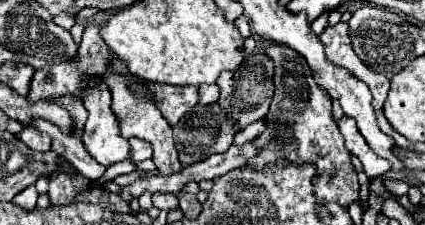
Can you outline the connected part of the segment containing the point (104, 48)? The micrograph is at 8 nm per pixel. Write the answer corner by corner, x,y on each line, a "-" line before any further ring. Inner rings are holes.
88,25
84,29
84,35
82,35
82,41
80,41
80,49
78,49
78,59
76,61
68,61
68,63
60,63
60,65
50,65
50,67
44,67
44,69
38,69
30,81
30,91
28,91
28,97
30,101
44,101
44,99
50,99
50,97
58,97
58,95
76,95
76,97
82,97
84,95
84,89
86,89
86,79
92,77
92,75
104,75
110,67
110,61
112,61
112,51
108,49
108,45
104,43
102,35
100,35
100,29
104,25

